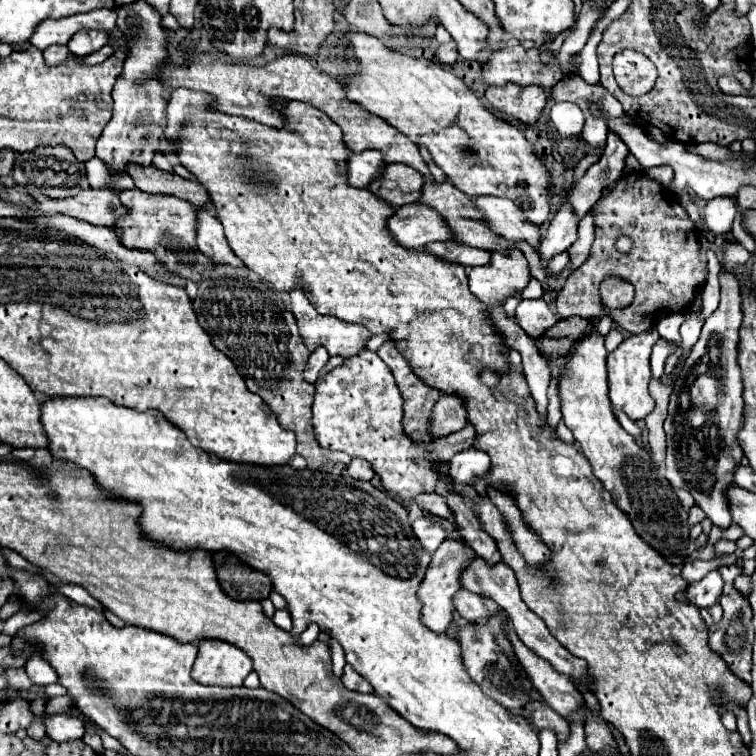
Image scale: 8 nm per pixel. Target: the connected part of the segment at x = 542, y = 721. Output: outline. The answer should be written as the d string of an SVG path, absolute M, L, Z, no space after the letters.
M530 700L524 710L530 714L532 726L536 730L552 730L560 742L564 742L570 734L570 724L564 716L556 714L544 700Z

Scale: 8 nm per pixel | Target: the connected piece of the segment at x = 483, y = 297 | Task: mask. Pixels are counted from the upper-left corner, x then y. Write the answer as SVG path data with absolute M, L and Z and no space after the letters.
M518 248L490 252L490 262L484 266L466 268L472 294L486 306L502 304L514 290L528 284L528 262Z

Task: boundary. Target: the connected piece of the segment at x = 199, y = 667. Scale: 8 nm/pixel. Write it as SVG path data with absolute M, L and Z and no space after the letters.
M212 638L198 642L198 658L192 666L192 678L196 682L232 688L242 686L250 672L252 660L238 646Z

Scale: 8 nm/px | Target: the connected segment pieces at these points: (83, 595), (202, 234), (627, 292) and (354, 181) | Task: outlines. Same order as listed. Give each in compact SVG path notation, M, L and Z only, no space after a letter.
M63 584L62 586L52 586L52 592L58 592L58 594L64 594L70 600L76 602L80 605L85 605L96 609L97 611L103 613L103 606L84 588L75 584Z
M206 206L196 208L196 244L200 252L212 258L214 262L228 266L242 266L242 260L236 258L236 254L232 252L232 248L224 238L220 220L212 216Z
M608 276L600 282L600 300L604 312L628 306L632 298L634 298L634 286L628 280L620 276Z
M364 150L358 154L352 154L346 160L346 172L348 172L348 182L356 188L368 186L376 174L380 174L380 166L384 166L384 158L376 154L376 150Z

